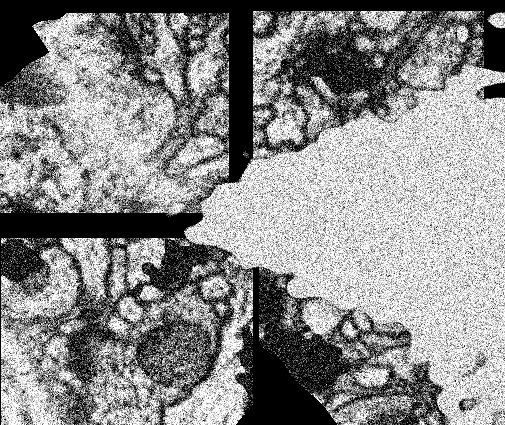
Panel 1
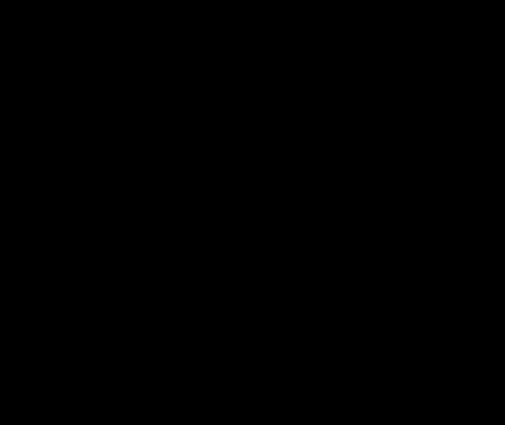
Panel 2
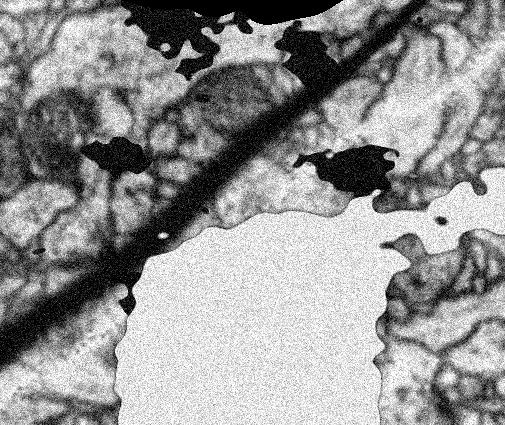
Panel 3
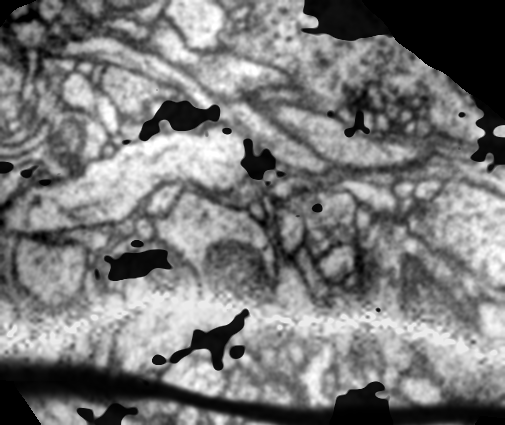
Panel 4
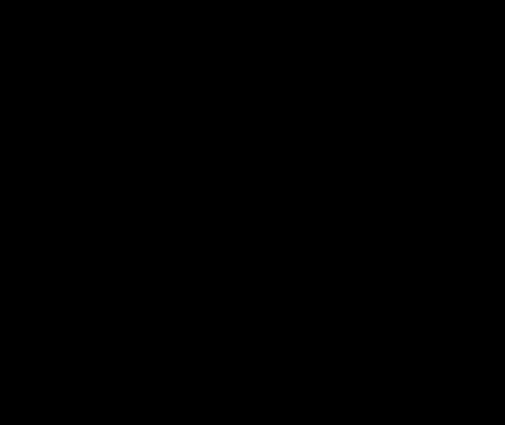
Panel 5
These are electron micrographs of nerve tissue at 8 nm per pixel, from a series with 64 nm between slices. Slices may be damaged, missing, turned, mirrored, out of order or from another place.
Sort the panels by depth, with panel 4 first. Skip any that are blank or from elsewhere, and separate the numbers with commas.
4, 1, 3

